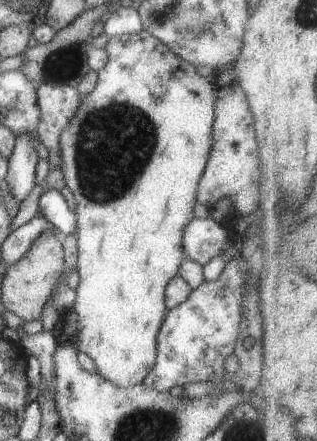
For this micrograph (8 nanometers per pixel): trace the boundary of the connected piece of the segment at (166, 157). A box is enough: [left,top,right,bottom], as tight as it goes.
[59,29,216,388]

